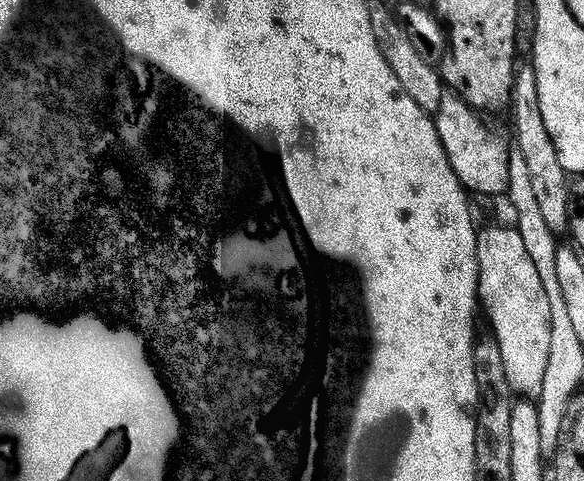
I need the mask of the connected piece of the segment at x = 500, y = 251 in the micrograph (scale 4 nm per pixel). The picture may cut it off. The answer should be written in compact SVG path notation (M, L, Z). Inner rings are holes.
M481 227L477 236L478 297L500 348L507 385L524 398L538 398L548 362L551 317L548 296L517 227Z

